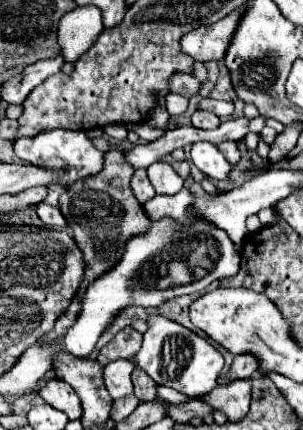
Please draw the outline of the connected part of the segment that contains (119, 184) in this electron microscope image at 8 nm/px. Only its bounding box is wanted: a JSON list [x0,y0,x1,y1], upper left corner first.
[59,154,151,292]

